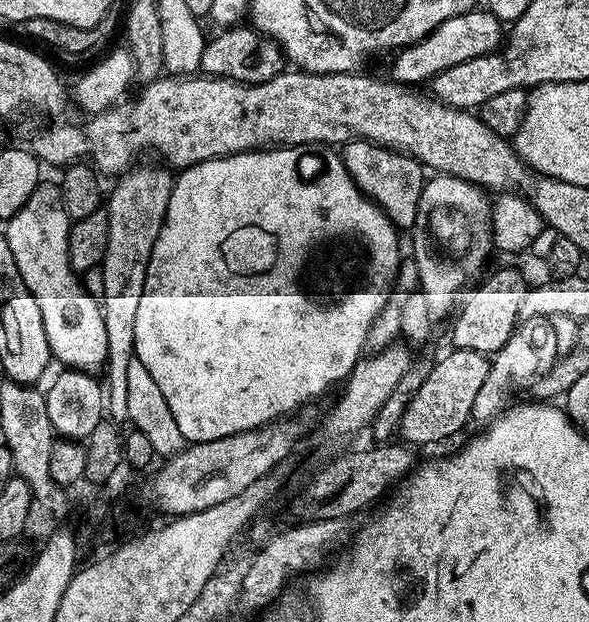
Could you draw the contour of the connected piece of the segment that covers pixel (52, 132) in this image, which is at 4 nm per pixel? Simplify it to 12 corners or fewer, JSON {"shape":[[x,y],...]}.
{"shape":[[365,72],[162,76],[28,149],[123,173],[362,138],[513,188],[474,111]]}

